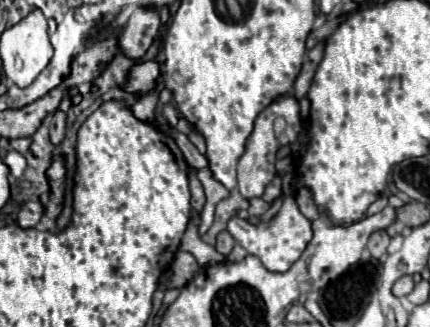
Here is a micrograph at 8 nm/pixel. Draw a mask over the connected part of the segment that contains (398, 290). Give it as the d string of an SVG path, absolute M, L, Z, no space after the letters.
M404 275L404 277L400 277L400 279L394 283L392 293L394 293L396 297L404 297L404 295L408 295L412 289L414 289L414 279L412 279L410 275Z

